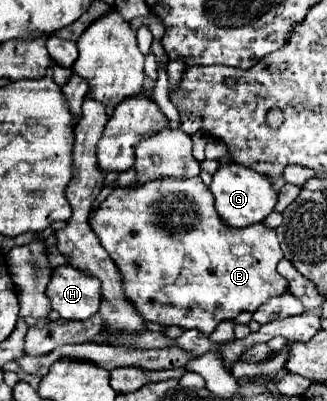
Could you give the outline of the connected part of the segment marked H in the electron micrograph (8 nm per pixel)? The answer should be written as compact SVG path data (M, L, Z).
M70 264L58 266L48 286L48 298L52 310L64 320L88 320L100 306L100 282Z

